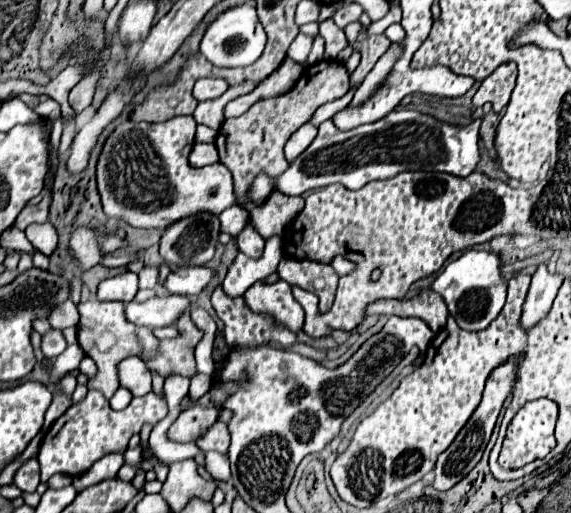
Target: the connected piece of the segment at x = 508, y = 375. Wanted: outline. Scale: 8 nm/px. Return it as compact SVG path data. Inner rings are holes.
M514 356L512 360L508 360L504 366L496 368L486 384L486 390L484 390L484 396L482 396L482 402L480 406L476 408L476 412L472 414L472 418L468 420L468 424L460 430L460 434L456 436L456 440L452 442L452 446L436 460L436 468L434 468L434 488L444 492L444 490L450 490L452 486L456 486L482 458L482 452L490 440L490 434L492 434L492 428L496 424L496 418L500 414L500 408L506 400L506 396L510 394L510 388L512 388L512 380L516 378L516 360L520 360L520 356Z

